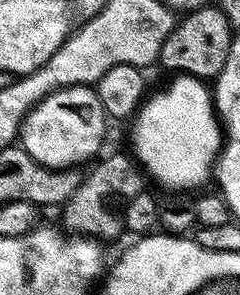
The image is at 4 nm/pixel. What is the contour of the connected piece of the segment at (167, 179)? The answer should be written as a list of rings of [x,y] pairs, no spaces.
[[[179,73],[172,79],[170,86],[154,95],[151,93],[139,107],[134,118],[136,124],[132,128],[133,155],[145,173],[164,185],[165,189],[188,192],[190,188],[202,185],[209,176],[211,179],[217,155],[221,151],[222,126],[205,81],[187,73]]]

